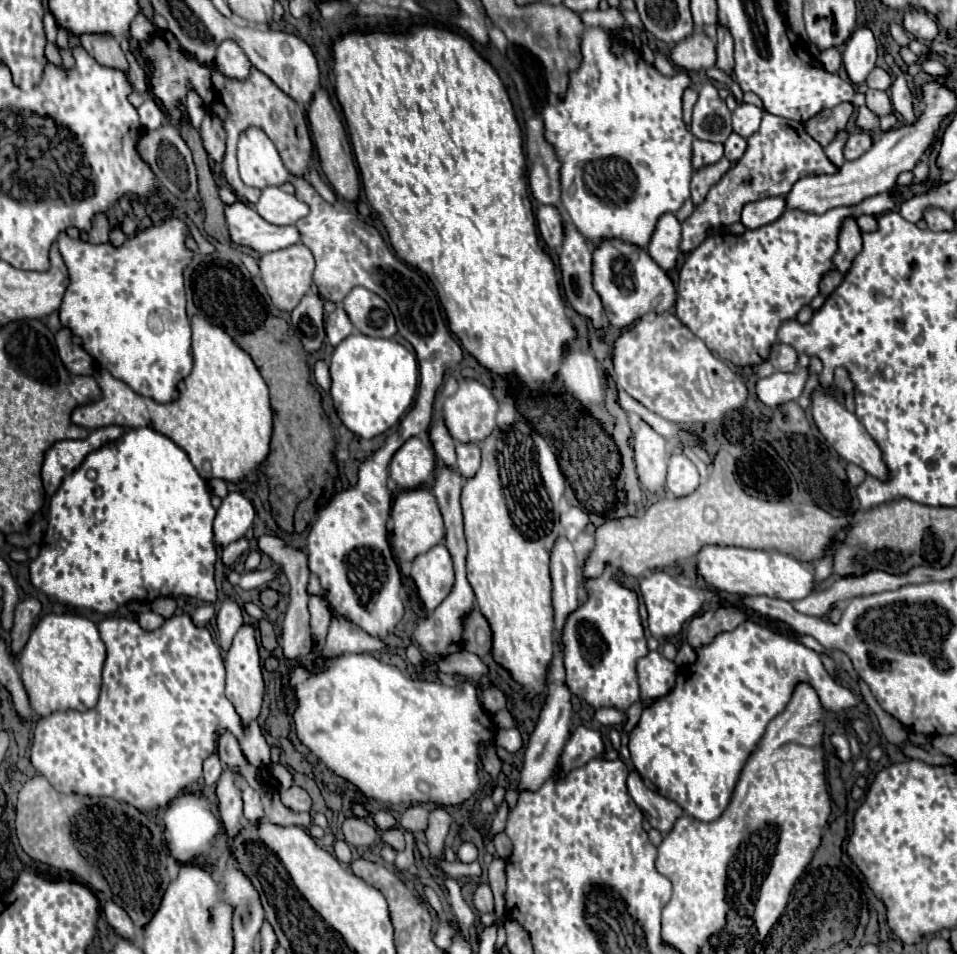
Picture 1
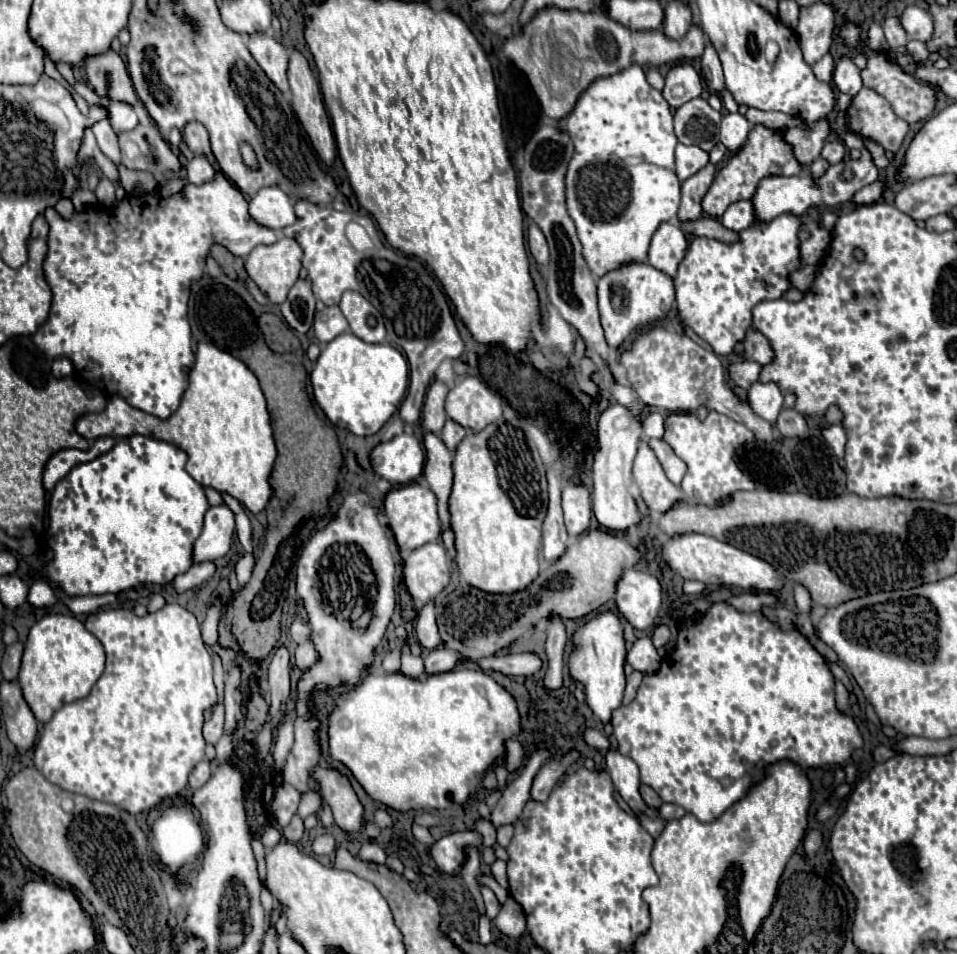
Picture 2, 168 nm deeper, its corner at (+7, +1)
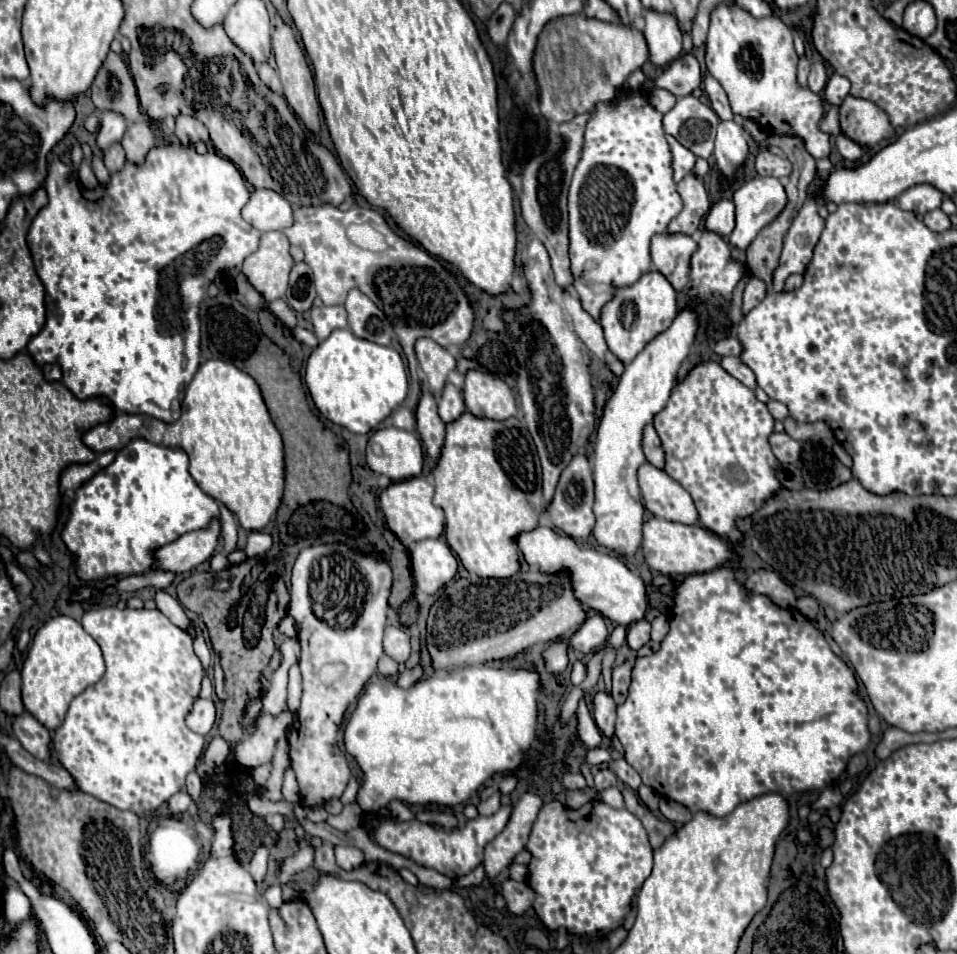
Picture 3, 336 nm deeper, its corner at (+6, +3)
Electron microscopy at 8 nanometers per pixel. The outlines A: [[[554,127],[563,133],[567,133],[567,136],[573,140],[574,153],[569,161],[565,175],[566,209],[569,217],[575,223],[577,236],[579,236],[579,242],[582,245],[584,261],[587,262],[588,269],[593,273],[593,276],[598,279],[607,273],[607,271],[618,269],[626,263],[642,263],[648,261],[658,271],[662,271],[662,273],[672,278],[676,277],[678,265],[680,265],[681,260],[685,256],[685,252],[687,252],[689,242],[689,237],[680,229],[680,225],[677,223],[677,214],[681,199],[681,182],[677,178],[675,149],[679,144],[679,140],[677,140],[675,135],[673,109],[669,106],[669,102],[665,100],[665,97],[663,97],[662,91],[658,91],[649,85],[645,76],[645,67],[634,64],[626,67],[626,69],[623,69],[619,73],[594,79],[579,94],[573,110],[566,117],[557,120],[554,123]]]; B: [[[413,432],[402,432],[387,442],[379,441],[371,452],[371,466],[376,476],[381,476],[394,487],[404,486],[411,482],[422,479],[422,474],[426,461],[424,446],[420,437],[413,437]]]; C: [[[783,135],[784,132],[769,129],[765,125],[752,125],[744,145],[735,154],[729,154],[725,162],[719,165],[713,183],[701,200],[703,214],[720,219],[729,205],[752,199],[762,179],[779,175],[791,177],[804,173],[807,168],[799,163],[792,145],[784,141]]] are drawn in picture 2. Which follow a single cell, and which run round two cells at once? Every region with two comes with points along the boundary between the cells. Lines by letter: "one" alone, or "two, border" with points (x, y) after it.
A: two, border (676, 222), (665, 221), (654, 231), (647, 250), (647, 260)
B: one
C: one

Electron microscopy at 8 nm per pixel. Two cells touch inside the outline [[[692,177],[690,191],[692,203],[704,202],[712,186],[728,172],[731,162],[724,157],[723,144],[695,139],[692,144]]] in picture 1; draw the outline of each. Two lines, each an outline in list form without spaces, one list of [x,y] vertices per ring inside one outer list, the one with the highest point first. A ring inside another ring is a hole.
[[[695,139],[692,144],[691,164],[693,171],[716,164],[724,157],[723,144]]]
[[[722,157],[714,165],[704,166],[701,170],[693,171],[690,183],[690,199],[692,199],[694,206],[699,206],[704,202],[712,186],[720,181],[730,167],[731,162],[726,157]]]

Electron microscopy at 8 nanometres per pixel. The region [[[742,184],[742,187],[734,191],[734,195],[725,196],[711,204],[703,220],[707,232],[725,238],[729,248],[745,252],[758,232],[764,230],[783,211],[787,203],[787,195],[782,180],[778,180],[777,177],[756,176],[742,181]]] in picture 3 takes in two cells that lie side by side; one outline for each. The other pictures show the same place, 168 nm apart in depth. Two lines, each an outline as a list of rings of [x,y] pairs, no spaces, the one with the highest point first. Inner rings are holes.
[[[756,176],[742,181],[742,184],[742,187],[734,191],[734,195],[730,195],[735,207],[735,227],[726,242],[729,248],[745,252],[758,232],[764,230],[783,211],[787,203],[787,195],[782,180],[778,180],[777,177]]]
[[[725,196],[711,204],[710,210],[703,220],[707,232],[716,233],[719,237],[727,239],[735,227],[735,207],[730,196]]]

